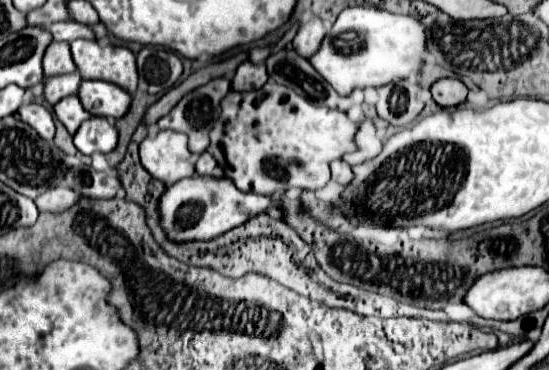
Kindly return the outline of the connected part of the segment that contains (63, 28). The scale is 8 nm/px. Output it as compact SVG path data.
M56 22L46 26L46 30L52 34L54 42L72 42L78 38L94 38L94 32L86 24L80 22Z

